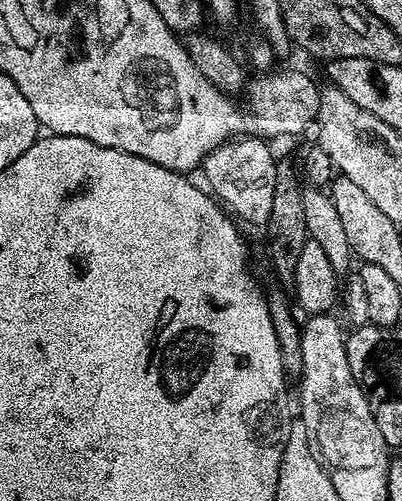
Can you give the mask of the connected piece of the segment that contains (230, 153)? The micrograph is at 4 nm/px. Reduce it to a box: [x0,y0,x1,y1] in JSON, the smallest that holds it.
[201,137,277,229]

